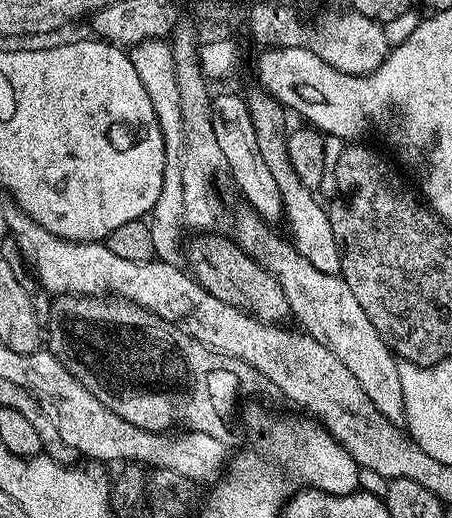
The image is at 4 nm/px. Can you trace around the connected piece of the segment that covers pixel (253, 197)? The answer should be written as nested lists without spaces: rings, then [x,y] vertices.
[[[216,92],[211,99],[211,114],[213,115],[213,131],[217,138],[217,144],[221,147],[221,155],[226,172],[231,172],[239,193],[248,201],[250,208],[258,213],[268,223],[282,222],[283,200],[281,199],[281,187],[277,187],[276,180],[264,164],[260,148],[257,147],[256,131],[253,120],[250,118],[248,102],[235,93]]]

